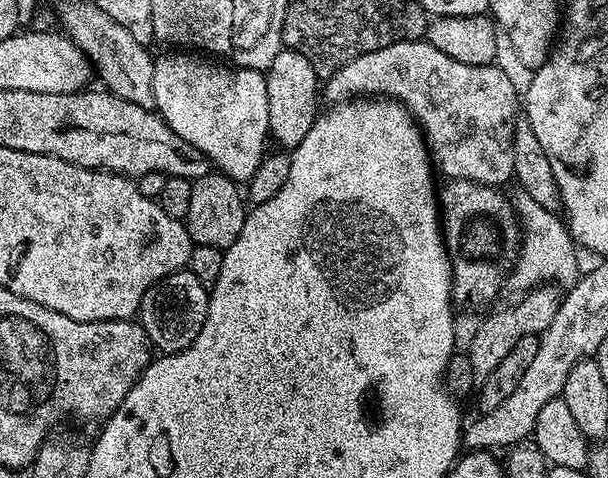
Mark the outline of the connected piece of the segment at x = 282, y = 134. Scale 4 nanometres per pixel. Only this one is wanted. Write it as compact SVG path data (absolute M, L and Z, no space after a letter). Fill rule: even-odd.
M282 48L265 71L269 99L269 133L276 146L293 151L309 135L315 118L321 112L321 78L313 71L313 62L296 49Z

